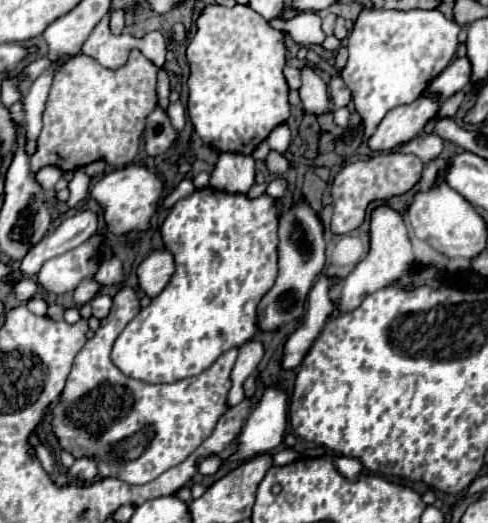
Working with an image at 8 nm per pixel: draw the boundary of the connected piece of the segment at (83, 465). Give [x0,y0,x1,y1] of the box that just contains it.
[71,458,97,482]

